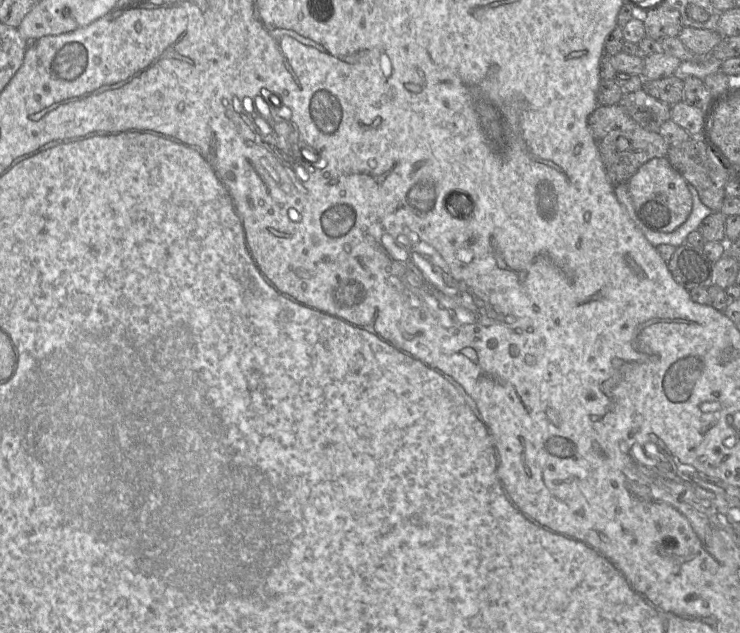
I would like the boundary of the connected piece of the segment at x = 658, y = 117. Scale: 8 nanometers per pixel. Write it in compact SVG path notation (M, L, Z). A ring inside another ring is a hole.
M643 89L624 94L619 105L647 131L658 132L661 125L670 119L671 105L654 98Z

